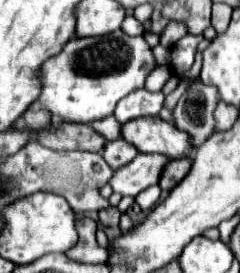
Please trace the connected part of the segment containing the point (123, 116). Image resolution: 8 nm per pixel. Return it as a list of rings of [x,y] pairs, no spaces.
[[[140,87],[116,105],[114,117],[120,123],[126,123],[130,119],[138,119],[138,117],[146,117],[146,115],[158,115],[158,111],[162,109],[162,103],[164,103],[162,93],[150,93],[144,87]]]

